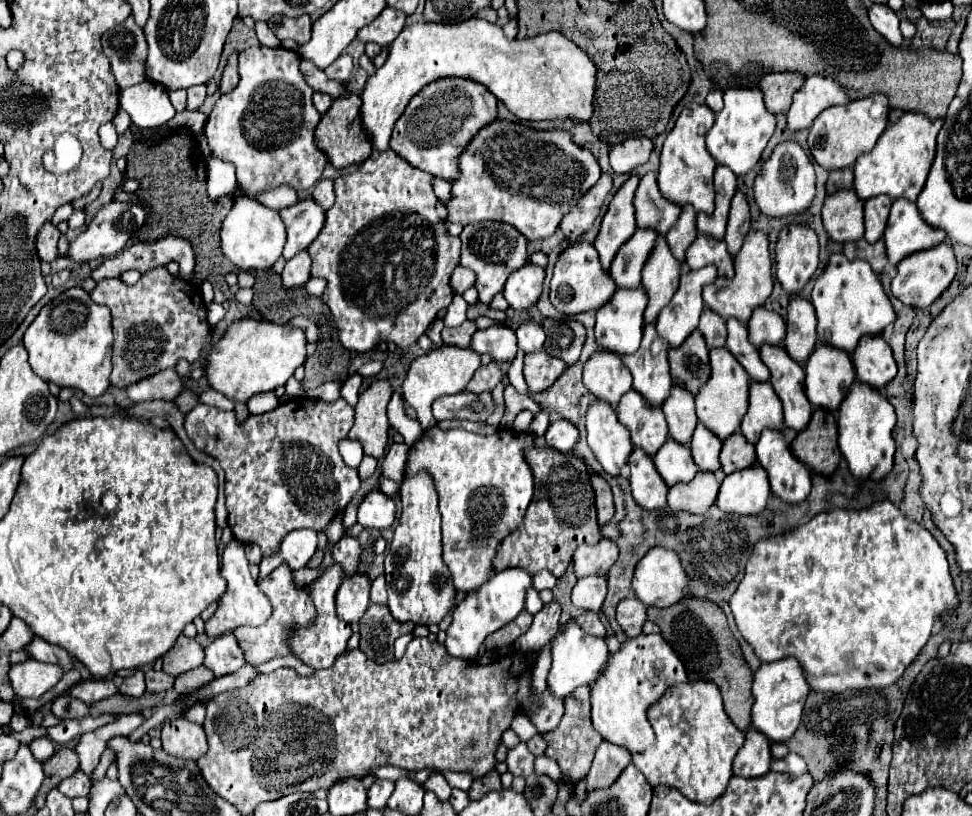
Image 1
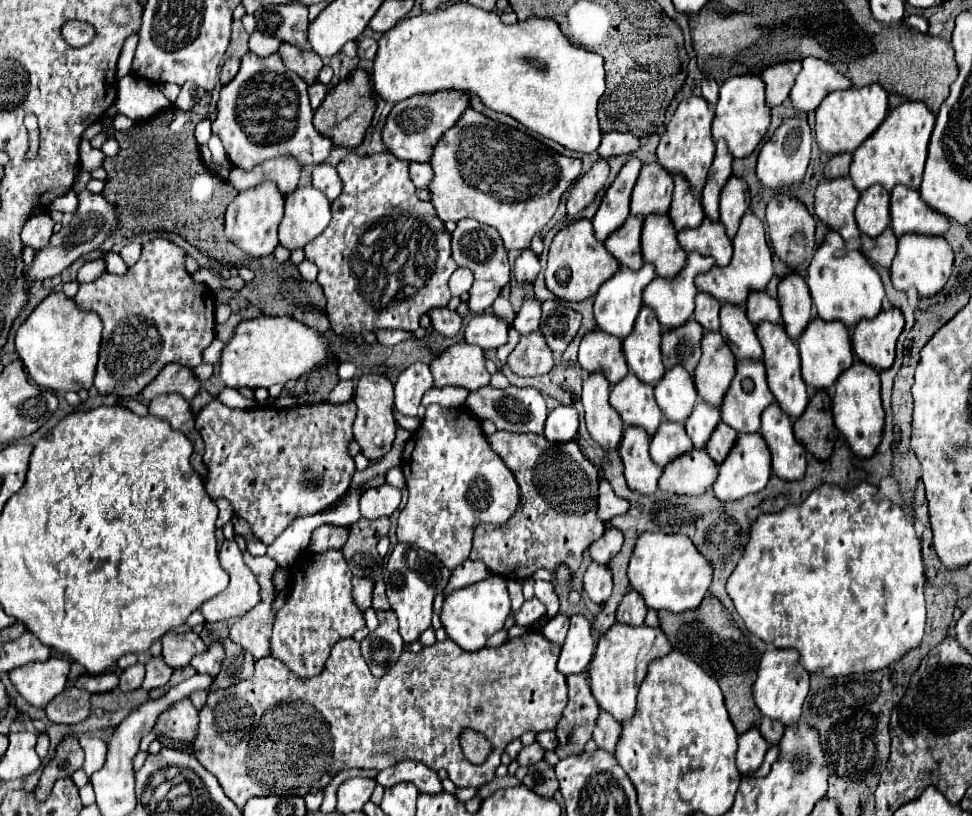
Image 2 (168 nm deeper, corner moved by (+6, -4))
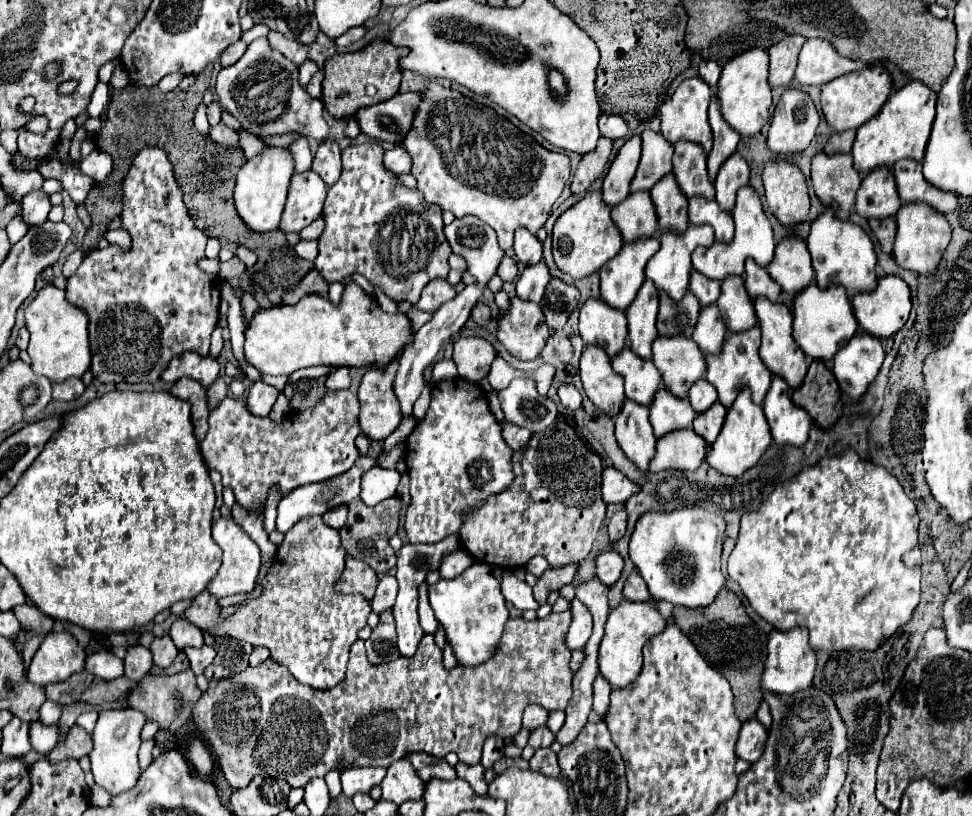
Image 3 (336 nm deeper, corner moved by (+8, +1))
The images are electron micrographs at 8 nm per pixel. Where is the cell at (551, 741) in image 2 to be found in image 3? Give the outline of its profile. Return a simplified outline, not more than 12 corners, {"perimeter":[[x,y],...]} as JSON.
{"perimeter":[[551,712],[547,728],[553,734],[561,730],[565,712]]}

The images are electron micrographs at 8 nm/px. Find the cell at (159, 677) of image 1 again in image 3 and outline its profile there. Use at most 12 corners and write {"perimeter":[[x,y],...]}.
{"perimeter":[[169,636],[151,642],[153,666],[167,668],[177,656]]}

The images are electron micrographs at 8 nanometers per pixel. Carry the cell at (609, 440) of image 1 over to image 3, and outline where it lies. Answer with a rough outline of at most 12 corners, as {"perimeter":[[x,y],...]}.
{"perimeter":[[601,346],[583,350],[587,398],[609,418],[625,400],[623,380]]}

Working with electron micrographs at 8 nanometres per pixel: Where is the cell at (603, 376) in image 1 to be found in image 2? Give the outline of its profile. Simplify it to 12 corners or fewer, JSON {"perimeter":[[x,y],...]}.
{"perimeter":[[593,329],[579,345],[587,373],[611,385],[629,373],[621,339]]}

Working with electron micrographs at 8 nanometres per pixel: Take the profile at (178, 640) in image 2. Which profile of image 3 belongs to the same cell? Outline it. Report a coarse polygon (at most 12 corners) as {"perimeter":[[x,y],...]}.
{"perimeter":[[175,620],[169,636],[183,650],[203,646],[201,628]]}

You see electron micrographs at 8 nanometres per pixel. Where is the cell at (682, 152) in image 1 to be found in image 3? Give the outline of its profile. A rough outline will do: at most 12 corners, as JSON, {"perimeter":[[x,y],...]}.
{"perimeter":[[687,78],[663,102],[661,134],[689,140],[705,154],[711,88]]}

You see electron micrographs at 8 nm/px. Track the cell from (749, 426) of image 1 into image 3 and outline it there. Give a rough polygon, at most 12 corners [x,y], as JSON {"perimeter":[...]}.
{"perimeter":[[759,326],[729,334],[707,358],[717,400],[733,406],[741,388],[757,406],[773,374],[759,358]]}

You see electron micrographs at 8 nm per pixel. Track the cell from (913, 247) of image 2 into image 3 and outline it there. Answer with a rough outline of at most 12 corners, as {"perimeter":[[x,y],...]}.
{"perimeter":[[927,204],[895,216],[895,262],[919,276],[937,270],[951,228]]}

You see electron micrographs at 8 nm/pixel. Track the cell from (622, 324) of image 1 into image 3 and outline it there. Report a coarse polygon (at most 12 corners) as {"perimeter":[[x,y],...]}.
{"perimeter":[[657,238],[625,244],[601,270],[601,300],[625,312]]}

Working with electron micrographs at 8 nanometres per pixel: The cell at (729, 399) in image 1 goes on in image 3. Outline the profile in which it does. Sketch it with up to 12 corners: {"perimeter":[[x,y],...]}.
{"perimeter":[[715,304],[701,308],[693,332],[703,356],[721,350],[727,328]]}

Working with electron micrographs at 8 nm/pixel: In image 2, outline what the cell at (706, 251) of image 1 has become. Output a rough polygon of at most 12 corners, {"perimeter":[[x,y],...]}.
{"perimeter":[[705,217],[699,227],[681,229],[687,253],[699,251],[729,265],[733,245],[721,221]]}

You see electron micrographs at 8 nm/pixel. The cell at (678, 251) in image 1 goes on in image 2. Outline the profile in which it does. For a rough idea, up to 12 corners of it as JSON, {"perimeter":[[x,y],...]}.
{"perimeter":[[675,177],[669,217],[677,231],[705,219],[701,199]]}

